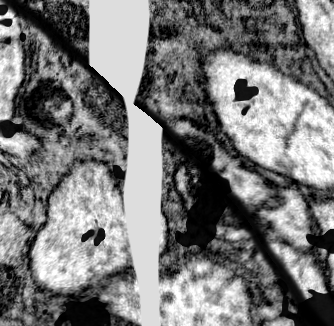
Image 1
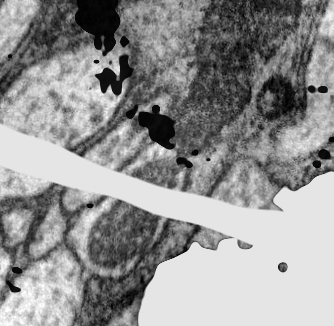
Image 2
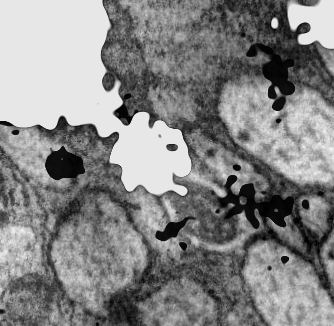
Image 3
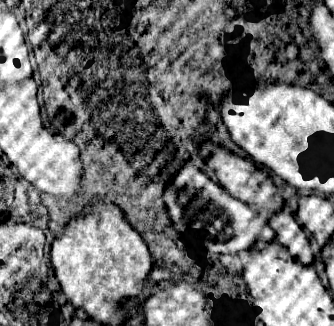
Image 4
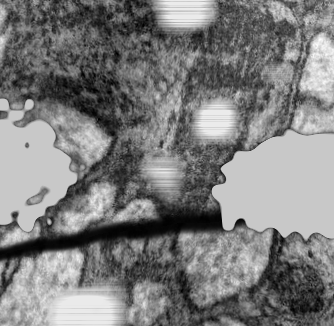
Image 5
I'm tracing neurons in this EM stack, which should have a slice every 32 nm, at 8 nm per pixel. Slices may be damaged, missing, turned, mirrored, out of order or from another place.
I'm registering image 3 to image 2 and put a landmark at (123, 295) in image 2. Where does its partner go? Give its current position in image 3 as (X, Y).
(198, 264)

